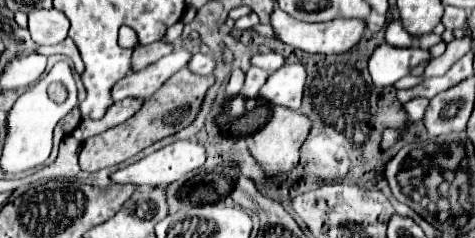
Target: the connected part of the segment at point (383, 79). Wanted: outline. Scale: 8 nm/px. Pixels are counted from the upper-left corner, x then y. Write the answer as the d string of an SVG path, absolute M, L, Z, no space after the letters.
M383 43L369 57L369 73L377 87L387 87L387 85L393 85L395 81L399 81L401 77L409 75L411 59L413 59L413 67L415 67L419 63L427 63L429 57L431 57L429 51L425 51L417 45L413 45L409 49L401 49L401 47Z

